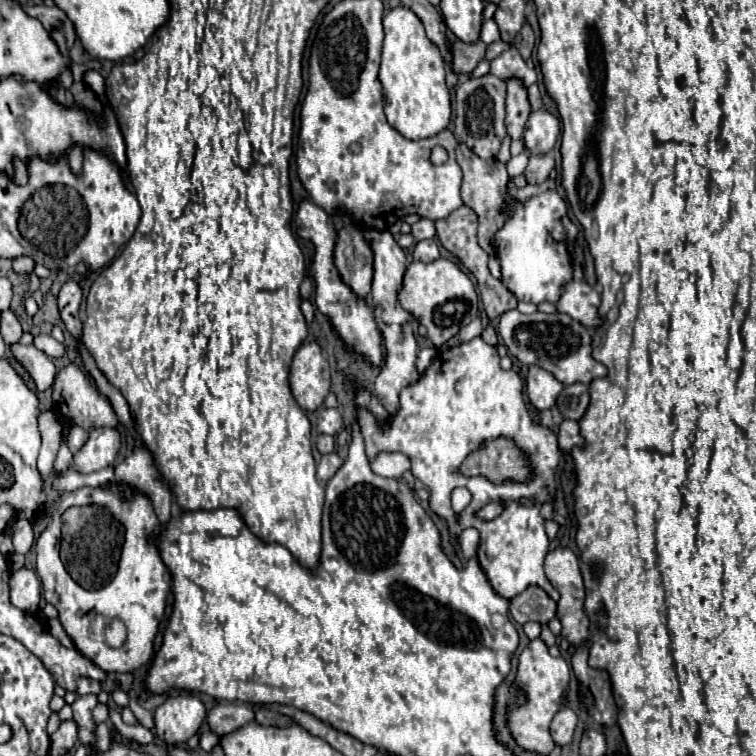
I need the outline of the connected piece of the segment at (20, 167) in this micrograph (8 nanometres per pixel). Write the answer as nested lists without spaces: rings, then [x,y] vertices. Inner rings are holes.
[[[16,158],[16,160],[12,162],[12,166],[14,166],[14,182],[16,182],[16,184],[26,184],[26,180],[28,180],[26,164]]]

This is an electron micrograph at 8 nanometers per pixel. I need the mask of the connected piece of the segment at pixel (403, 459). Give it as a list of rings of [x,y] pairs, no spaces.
[[[380,452],[372,462],[372,472],[386,478],[400,478],[410,468],[410,460],[402,452]]]

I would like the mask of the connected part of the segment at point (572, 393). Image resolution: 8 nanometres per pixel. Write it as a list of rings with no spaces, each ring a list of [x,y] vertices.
[[[586,384],[564,386],[564,390],[558,394],[558,400],[556,400],[562,416],[570,420],[580,420],[588,408],[588,402],[590,402],[590,394]]]

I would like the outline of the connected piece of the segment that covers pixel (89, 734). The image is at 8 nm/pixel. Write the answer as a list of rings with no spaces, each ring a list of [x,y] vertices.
[[[86,694],[78,696],[78,700],[72,704],[74,710],[74,720],[78,722],[80,728],[80,742],[94,746],[94,722],[92,722],[92,710],[98,704],[96,694]]]

